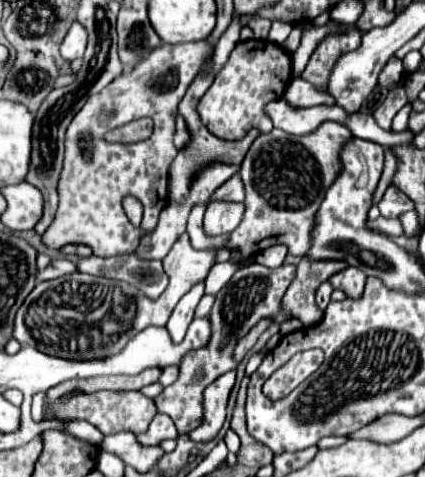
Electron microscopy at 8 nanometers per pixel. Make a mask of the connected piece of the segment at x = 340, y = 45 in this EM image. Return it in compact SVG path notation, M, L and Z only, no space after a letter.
M330 20L328 26L342 26L344 32L326 36L312 52L312 56L300 76L302 80L310 82L318 92L326 92L330 74L332 74L338 58L346 52L354 52L362 40L362 32L356 24L340 24L336 20Z

